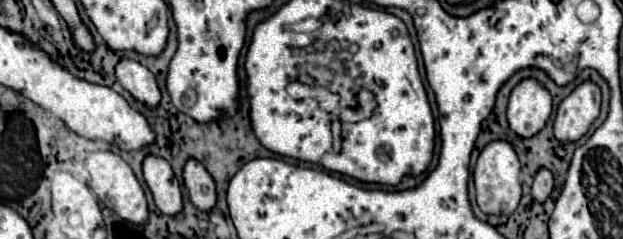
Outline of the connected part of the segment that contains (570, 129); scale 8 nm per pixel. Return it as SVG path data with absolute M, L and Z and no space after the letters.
M593 81L577 85L561 103L555 117L555 137L563 143L581 139L597 119L601 89Z

